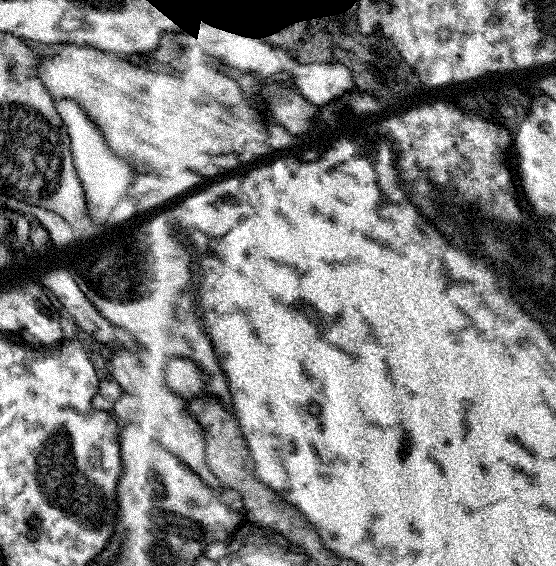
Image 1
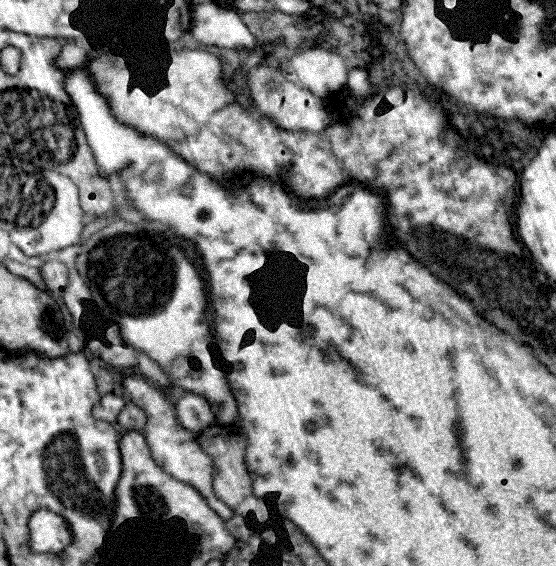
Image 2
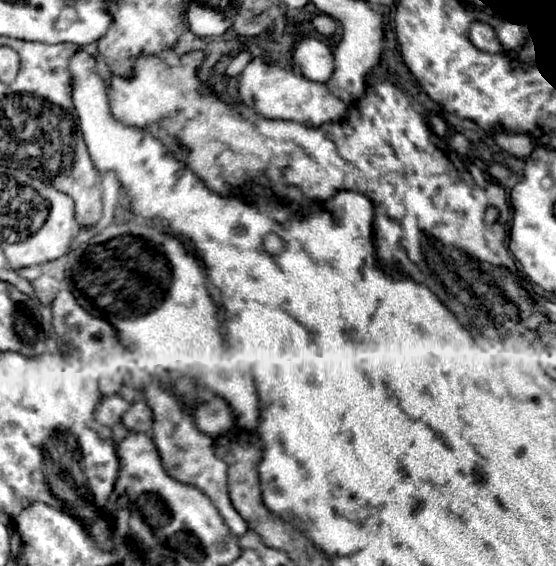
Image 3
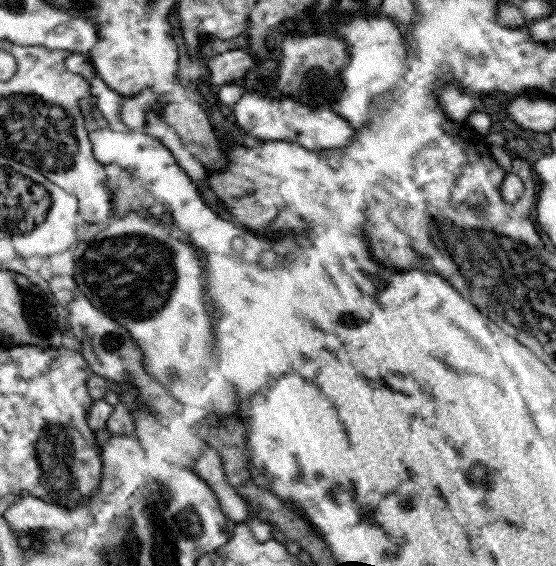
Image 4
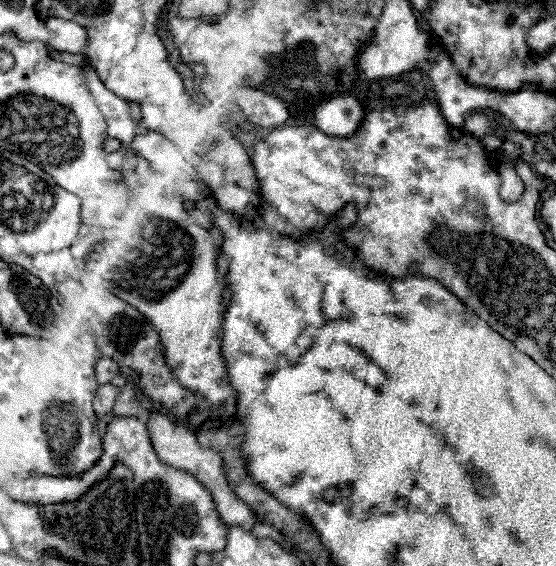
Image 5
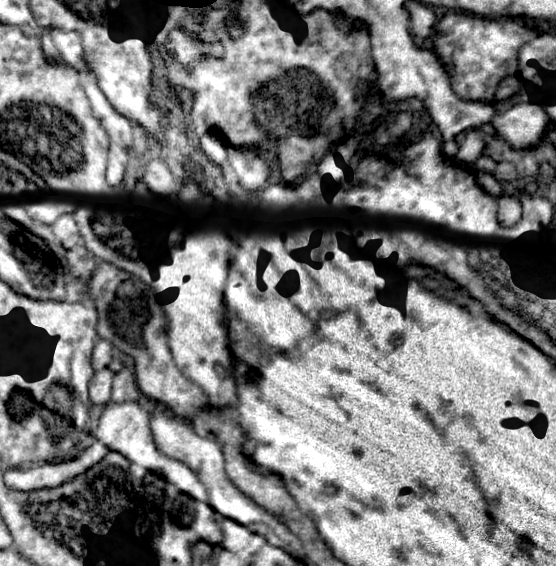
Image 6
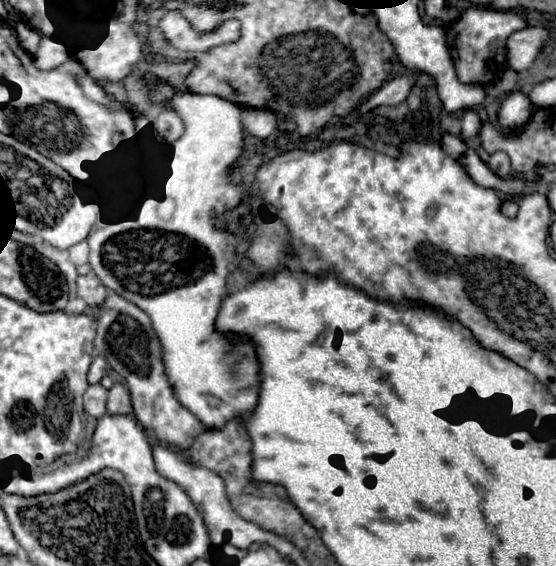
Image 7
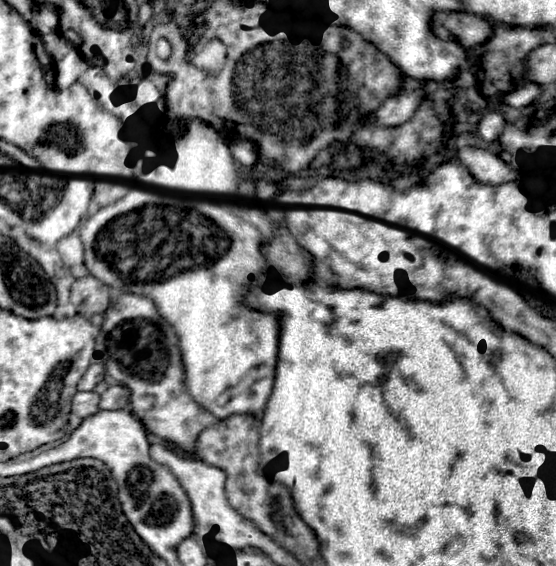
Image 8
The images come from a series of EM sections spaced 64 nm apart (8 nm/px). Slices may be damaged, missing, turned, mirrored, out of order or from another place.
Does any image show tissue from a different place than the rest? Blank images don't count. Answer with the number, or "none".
none

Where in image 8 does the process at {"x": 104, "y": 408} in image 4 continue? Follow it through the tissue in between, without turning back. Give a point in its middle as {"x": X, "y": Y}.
{"x": 86, "y": 402}

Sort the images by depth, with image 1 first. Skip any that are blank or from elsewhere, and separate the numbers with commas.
1, 2, 3, 4, 5, 6, 7, 8

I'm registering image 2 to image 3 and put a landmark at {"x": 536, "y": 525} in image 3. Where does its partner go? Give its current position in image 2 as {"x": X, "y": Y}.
{"x": 533, "y": 542}

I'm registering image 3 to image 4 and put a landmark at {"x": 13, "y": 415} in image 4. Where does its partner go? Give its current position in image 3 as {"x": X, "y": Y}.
{"x": 15, "y": 412}

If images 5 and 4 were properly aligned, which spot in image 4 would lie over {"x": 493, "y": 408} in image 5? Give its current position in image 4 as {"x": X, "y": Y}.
{"x": 495, "y": 407}

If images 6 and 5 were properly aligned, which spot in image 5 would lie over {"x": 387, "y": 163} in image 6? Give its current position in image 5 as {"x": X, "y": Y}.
{"x": 394, "y": 127}

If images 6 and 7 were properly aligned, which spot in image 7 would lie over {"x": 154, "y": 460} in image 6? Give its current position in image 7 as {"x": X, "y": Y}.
{"x": 154, "y": 482}

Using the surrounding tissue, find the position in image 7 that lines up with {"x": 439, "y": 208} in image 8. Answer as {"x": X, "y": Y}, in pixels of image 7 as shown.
{"x": 427, "y": 194}

